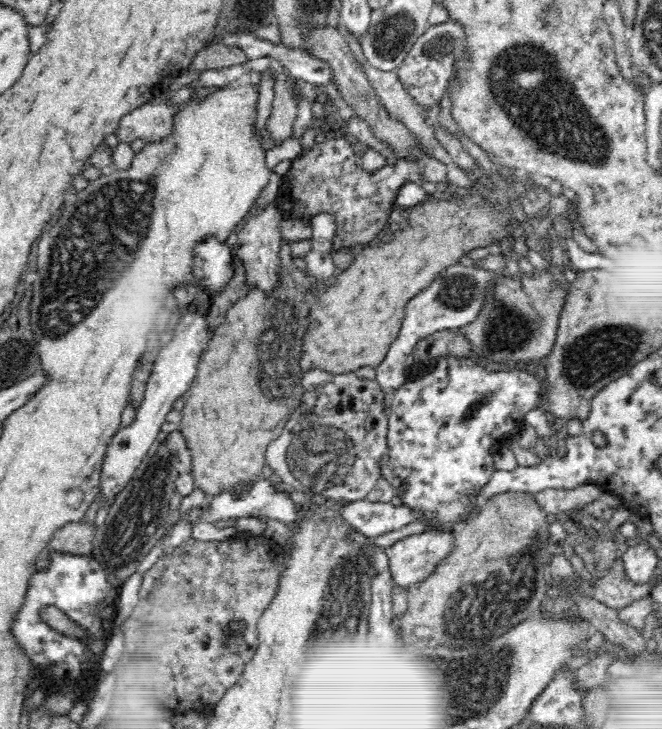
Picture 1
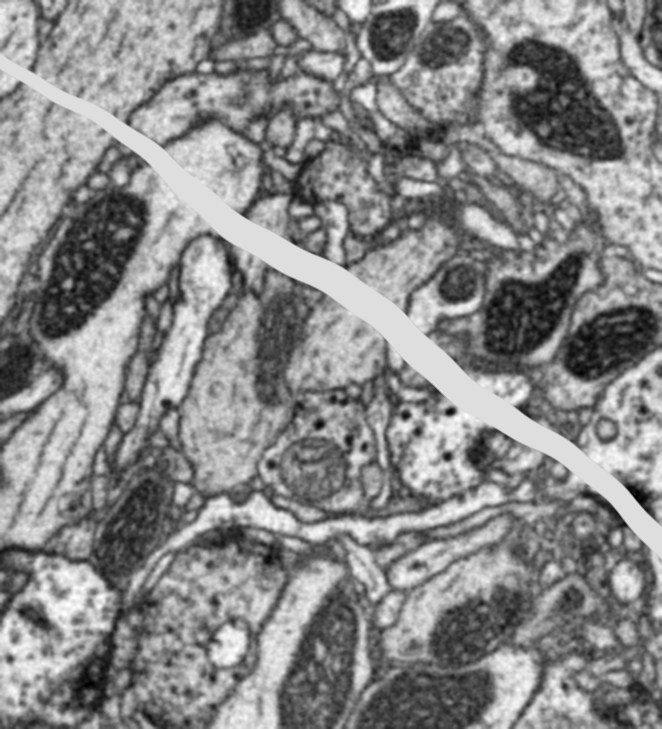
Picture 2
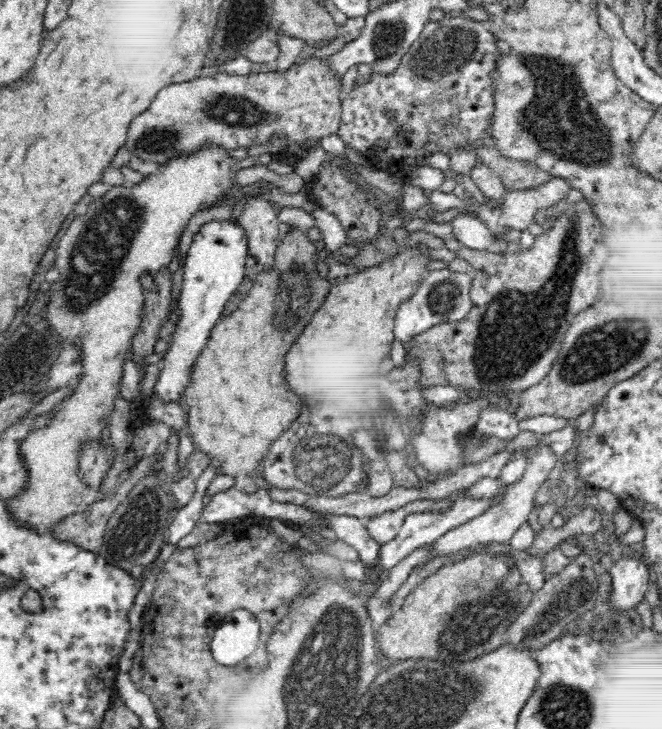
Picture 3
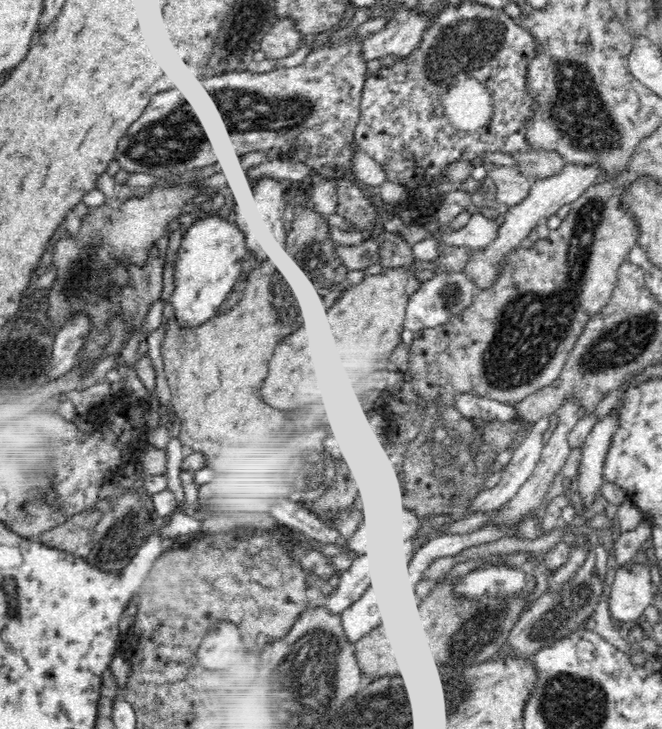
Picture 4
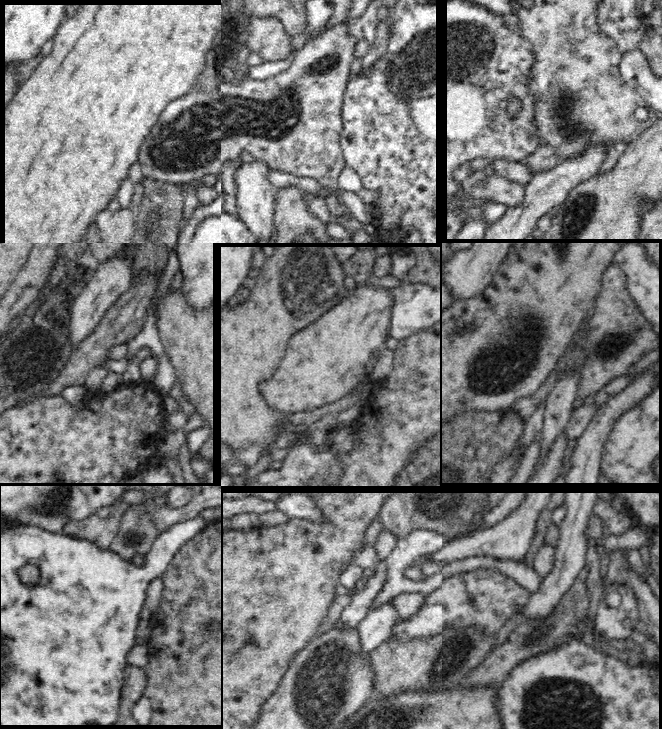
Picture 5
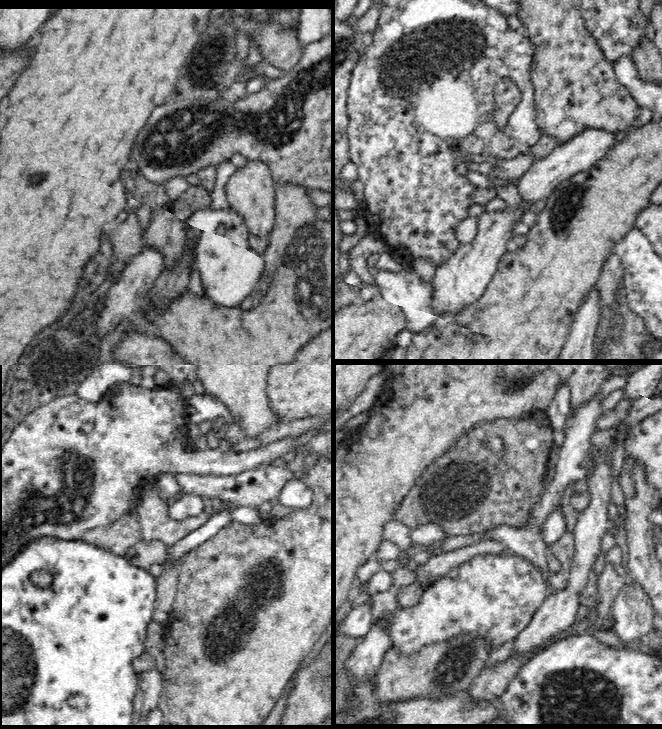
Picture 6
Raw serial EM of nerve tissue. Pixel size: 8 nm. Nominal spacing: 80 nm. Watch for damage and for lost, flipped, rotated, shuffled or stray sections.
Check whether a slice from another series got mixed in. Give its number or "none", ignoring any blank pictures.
none

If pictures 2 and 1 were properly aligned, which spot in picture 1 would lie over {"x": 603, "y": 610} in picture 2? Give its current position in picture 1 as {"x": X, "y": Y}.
{"x": 611, "y": 599}

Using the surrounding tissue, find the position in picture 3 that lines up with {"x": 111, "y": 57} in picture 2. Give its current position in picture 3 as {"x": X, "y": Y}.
{"x": 107, "y": 62}

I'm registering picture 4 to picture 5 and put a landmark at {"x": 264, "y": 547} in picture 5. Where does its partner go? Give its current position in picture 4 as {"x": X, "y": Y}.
{"x": 243, "y": 547}

